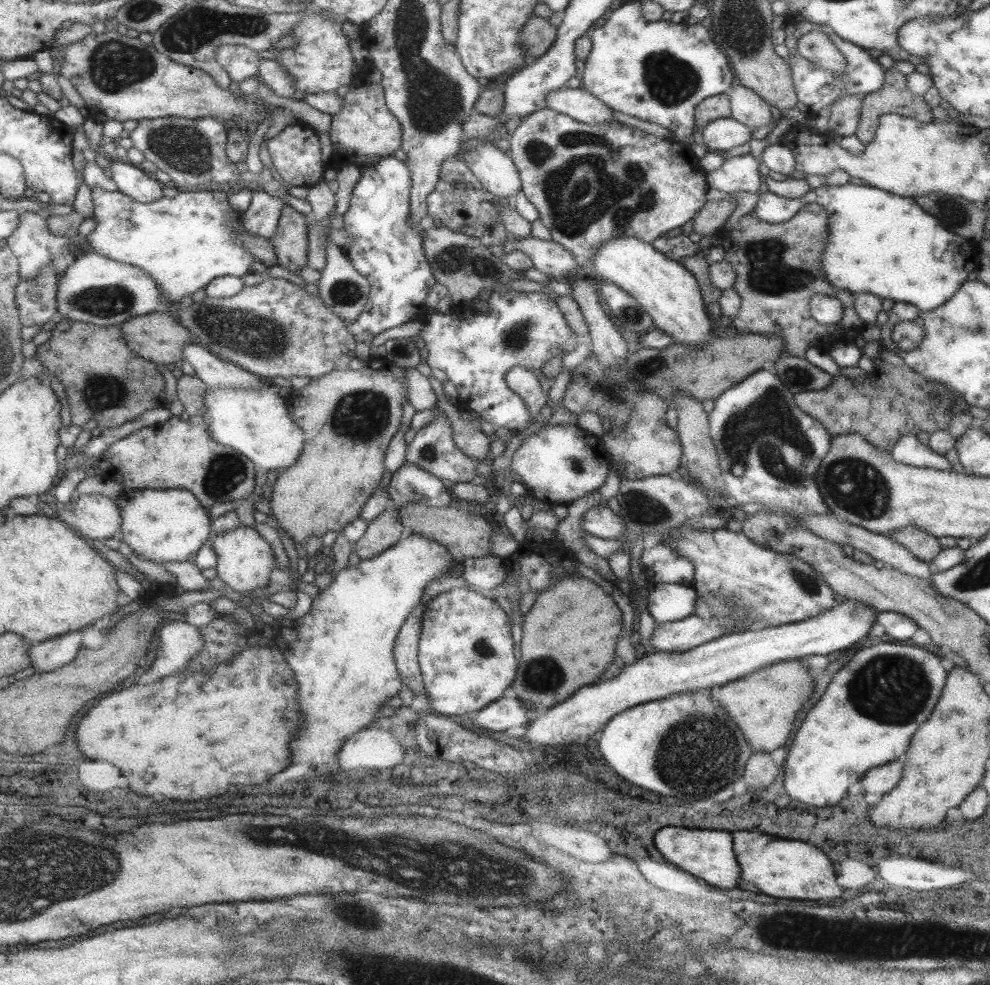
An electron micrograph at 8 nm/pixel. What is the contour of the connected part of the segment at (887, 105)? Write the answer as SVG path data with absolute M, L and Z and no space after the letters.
M886 69L881 88L861 96L860 119L854 135L864 145L874 138L882 114L900 114L921 123L932 121L929 105L922 96L907 90L905 79L896 69Z

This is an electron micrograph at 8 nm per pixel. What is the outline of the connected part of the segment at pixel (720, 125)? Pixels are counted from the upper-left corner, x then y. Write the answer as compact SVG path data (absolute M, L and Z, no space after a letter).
M729 116L711 120L697 130L696 137L706 150L723 153L749 142L751 130Z

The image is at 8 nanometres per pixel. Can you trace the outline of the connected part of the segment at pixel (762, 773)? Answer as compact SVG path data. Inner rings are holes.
M756 752L749 755L749 759L744 764L743 780L749 790L761 790L767 788L773 778L777 776L777 765L771 760L769 753Z

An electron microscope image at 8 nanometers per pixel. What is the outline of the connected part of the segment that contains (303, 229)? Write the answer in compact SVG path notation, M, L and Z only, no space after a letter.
M284 205L281 208L276 232L270 237L274 246L275 264L295 274L306 265L307 216Z

